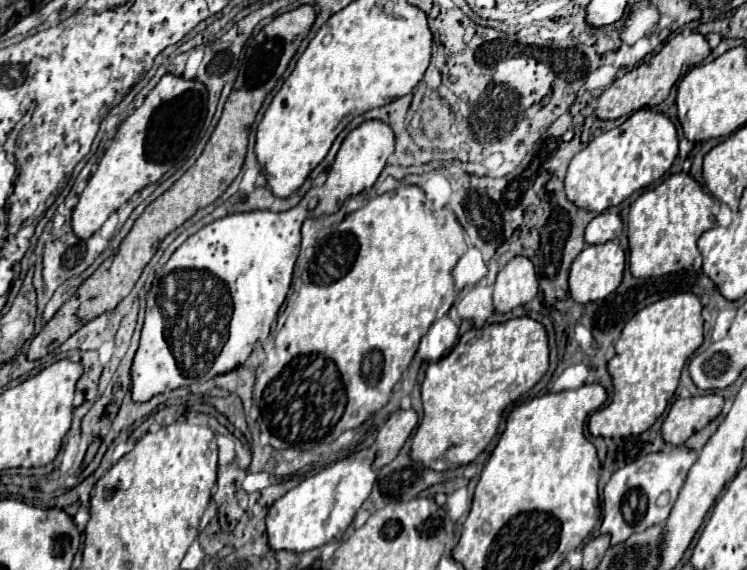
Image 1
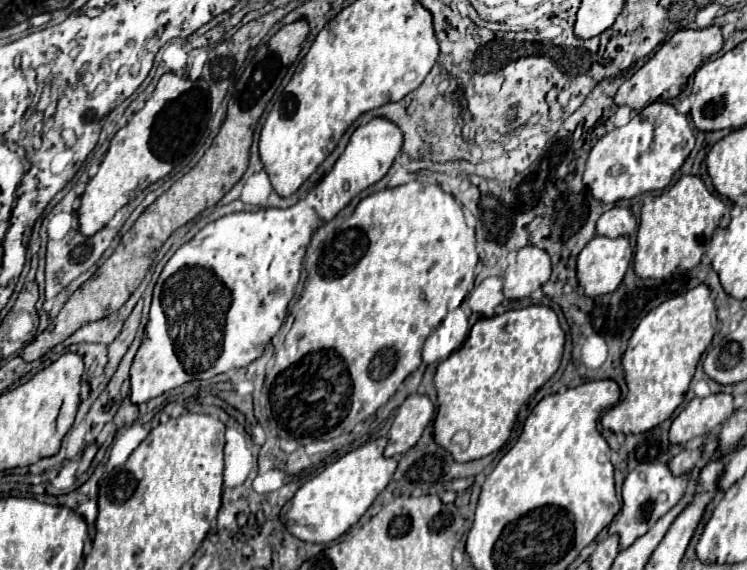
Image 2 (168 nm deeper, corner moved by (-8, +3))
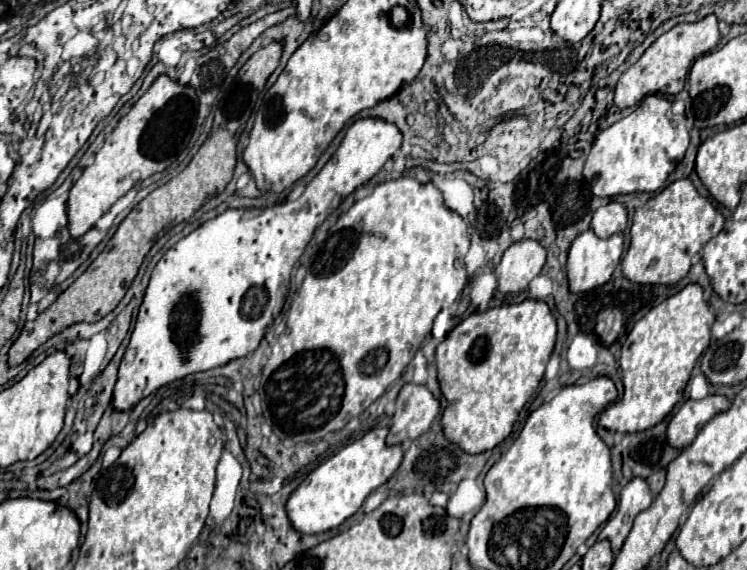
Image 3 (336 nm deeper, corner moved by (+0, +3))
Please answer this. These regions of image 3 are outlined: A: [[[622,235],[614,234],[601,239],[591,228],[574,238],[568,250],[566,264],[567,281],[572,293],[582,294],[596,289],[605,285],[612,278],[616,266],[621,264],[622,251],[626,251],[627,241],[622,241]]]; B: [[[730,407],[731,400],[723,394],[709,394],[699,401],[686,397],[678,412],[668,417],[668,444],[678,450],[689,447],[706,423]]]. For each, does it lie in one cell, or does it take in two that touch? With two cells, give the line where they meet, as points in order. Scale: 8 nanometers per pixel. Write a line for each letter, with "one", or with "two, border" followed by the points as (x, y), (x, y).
A: one
B: one

